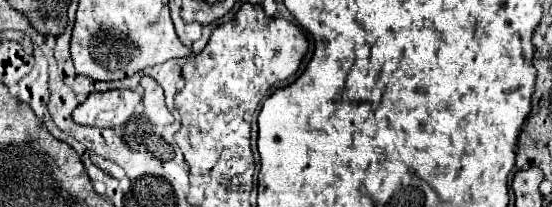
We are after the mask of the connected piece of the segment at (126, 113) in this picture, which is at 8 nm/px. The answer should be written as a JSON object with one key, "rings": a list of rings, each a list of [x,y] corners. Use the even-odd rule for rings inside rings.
{"rings":[[[110,90],[110,92],[92,92],[72,114],[74,122],[82,126],[96,128],[116,128],[128,122],[140,104],[142,96],[134,90]]]}

